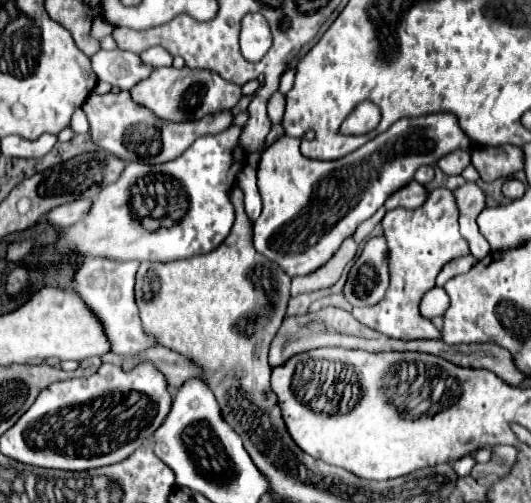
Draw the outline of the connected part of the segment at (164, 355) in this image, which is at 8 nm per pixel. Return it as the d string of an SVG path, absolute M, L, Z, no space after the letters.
M151 347L145 353L139 355L141 361L151 361L157 365L157 369L167 377L167 383L171 389L177 389L183 381L191 377L201 377L203 367L193 363L191 359L183 359L177 351L171 351L167 347Z

